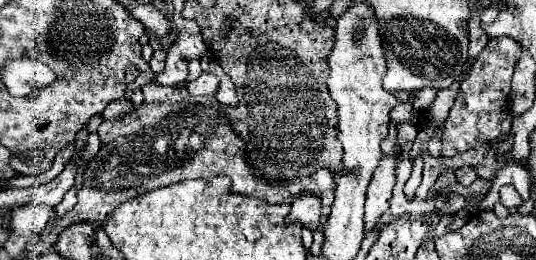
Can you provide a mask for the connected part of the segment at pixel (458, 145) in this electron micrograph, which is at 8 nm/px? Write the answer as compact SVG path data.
M508 36L490 38L484 50L472 64L470 74L460 86L460 92L450 108L446 122L442 124L442 156L456 156L466 152L482 142L492 142L498 136L510 132L512 114L510 114L510 92L512 92L512 74L514 66L520 60L520 44Z

